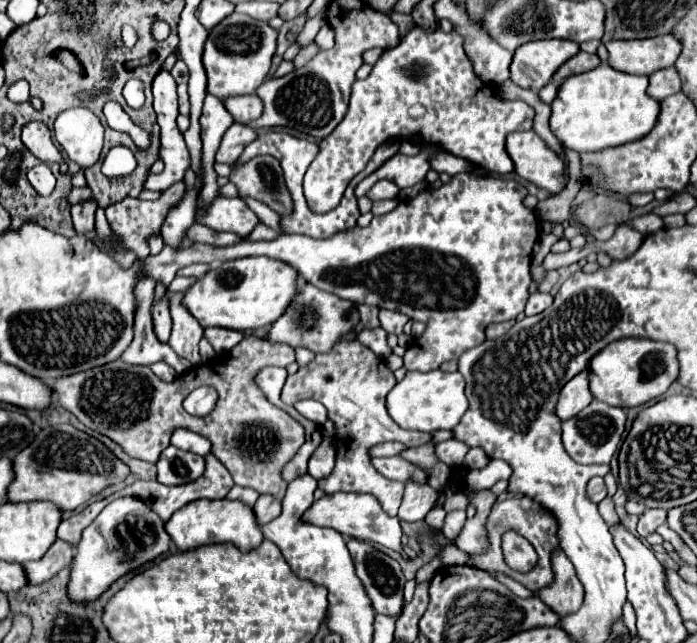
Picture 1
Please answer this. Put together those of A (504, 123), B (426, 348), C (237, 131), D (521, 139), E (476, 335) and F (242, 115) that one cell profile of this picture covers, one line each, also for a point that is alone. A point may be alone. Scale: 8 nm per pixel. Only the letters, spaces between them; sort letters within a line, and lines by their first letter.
A
B E
C
D
F

